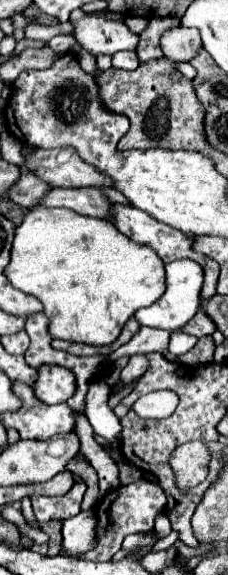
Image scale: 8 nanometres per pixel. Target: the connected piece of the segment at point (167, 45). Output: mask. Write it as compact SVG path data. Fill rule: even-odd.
M174 28L162 36L162 52L172 62L190 62L194 54L202 48L198 30L194 28Z

